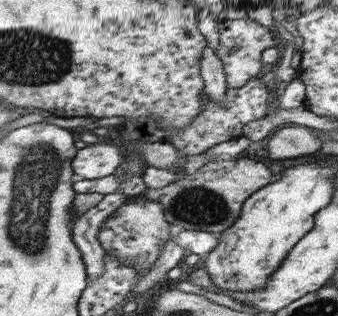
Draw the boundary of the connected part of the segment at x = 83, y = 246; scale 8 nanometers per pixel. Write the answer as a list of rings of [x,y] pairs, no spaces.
[[[116,192],[106,195],[98,206],[89,210],[85,216],[81,216],[73,224],[75,244],[78,245],[83,258],[86,260],[90,284],[95,282],[105,272],[105,255],[107,250],[100,241],[100,228],[107,218],[111,217],[125,204],[127,194]]]

